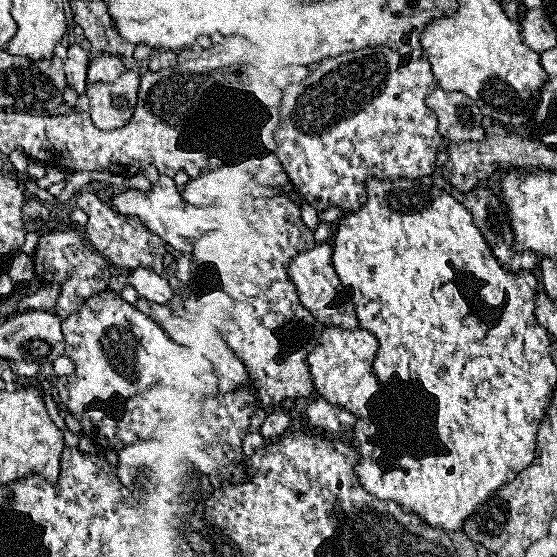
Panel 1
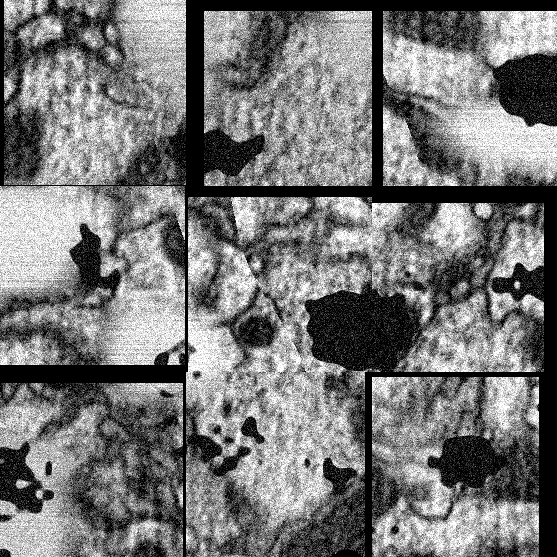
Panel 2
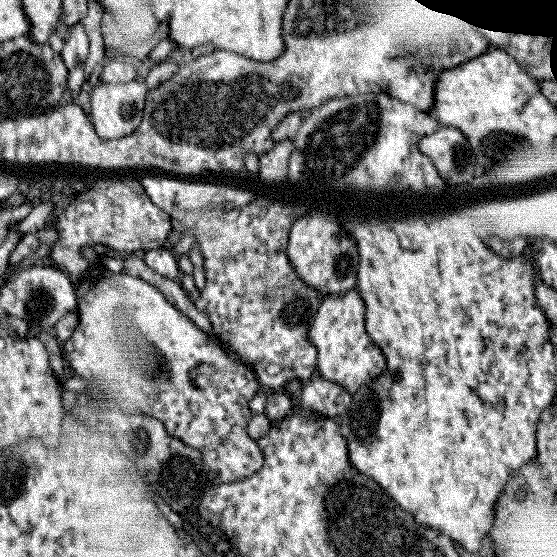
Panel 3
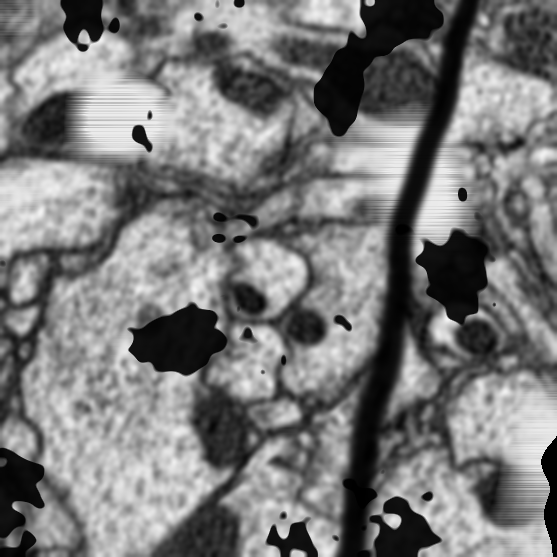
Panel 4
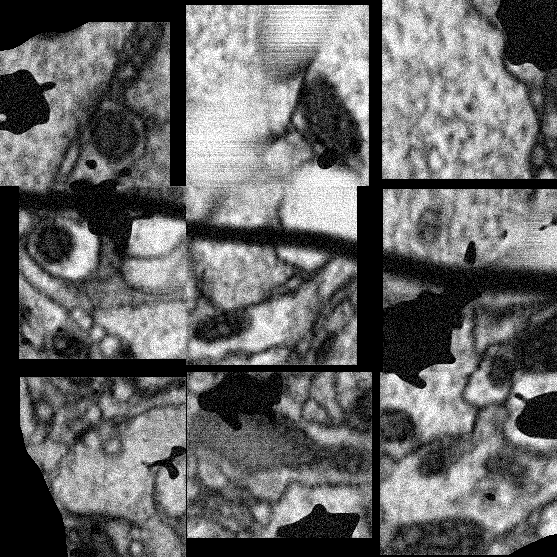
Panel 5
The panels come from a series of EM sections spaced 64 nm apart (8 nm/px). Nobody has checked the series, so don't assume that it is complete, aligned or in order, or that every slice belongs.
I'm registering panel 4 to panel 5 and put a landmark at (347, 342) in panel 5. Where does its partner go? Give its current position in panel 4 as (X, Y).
(248, 161)

